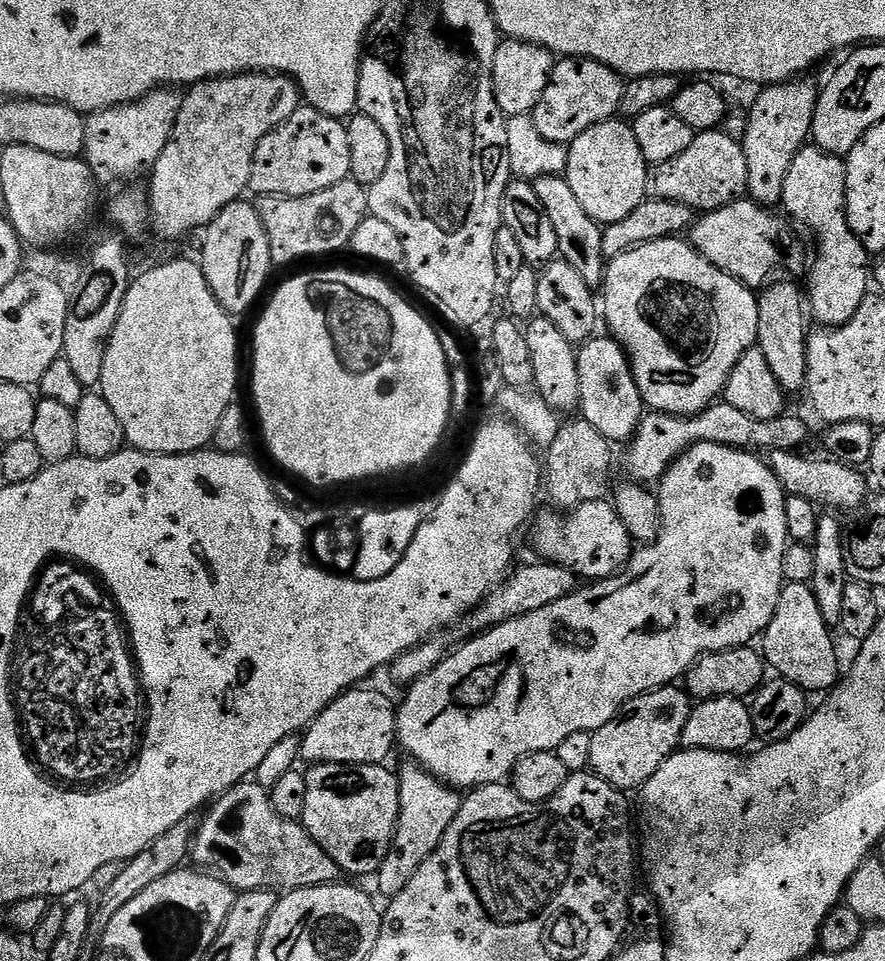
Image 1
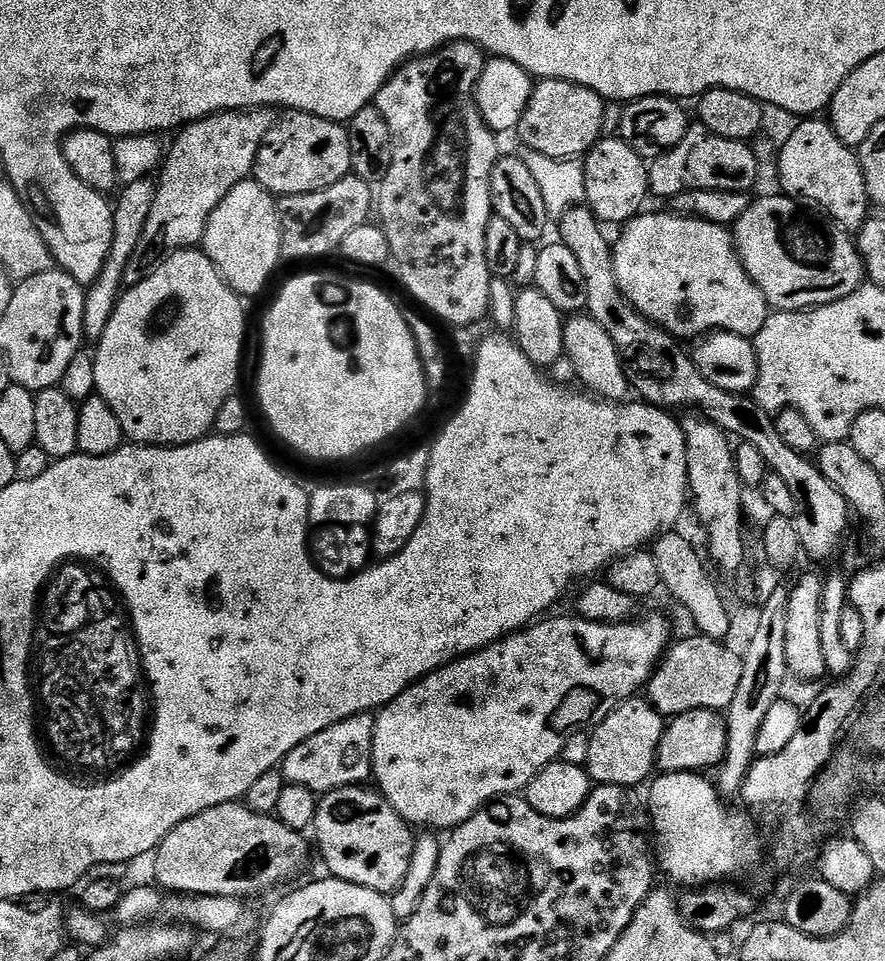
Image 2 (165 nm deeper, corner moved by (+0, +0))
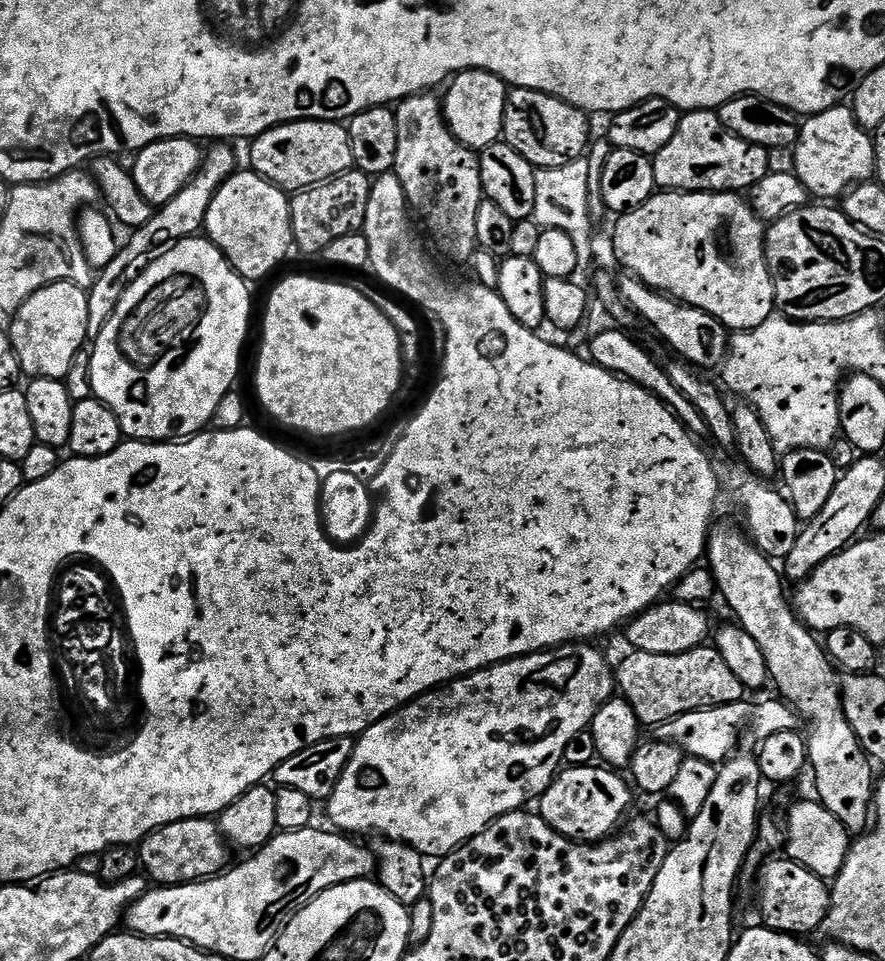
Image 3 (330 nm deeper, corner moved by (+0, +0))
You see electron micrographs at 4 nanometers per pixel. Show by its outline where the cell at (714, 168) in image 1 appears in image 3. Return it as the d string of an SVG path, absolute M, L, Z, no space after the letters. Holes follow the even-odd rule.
M719 111L683 113L674 138L652 157L657 189L669 192L747 193L770 172L769 149L738 138L722 122Z

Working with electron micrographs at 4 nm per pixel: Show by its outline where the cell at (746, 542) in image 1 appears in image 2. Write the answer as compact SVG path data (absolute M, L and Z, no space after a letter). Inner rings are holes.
M571 615L556 616L553 620L541 619L527 628L520 629L519 632L513 632L505 640L494 642L477 652L471 652L469 656L461 656L451 664L445 664L437 672L423 676L402 694L398 694L398 698L394 698L375 713L371 779L378 791L388 799L390 806L394 806L394 810L398 810L398 814L410 826L415 826L417 829L420 827L420 830L440 830L436 828L451 830L466 822L485 804L501 796L523 793L545 766L555 764L560 759L566 746L566 738L570 738L570 734L583 732L589 726L606 719L623 700L633 699L639 693L636 691L639 688L641 691L647 685L656 670L656 665L660 663L673 639L672 628L664 616L644 616L640 621L637 619L635 622L623 624L600 624L597 620L585 620L579 615Z

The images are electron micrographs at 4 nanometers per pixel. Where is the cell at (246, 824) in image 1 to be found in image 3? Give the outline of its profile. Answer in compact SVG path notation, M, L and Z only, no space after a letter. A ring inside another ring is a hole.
M207 817L170 823L148 835L138 848L141 867L160 886L192 883L219 875L227 865L226 850L228 844L219 825Z

